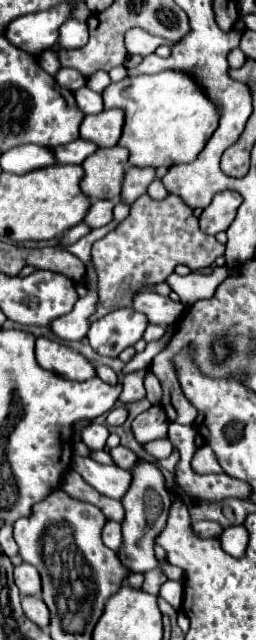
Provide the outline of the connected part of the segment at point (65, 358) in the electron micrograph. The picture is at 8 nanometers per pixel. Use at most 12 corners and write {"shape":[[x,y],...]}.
{"shape":[[37,338],[41,368],[81,382],[95,376],[85,356],[55,340]]}

